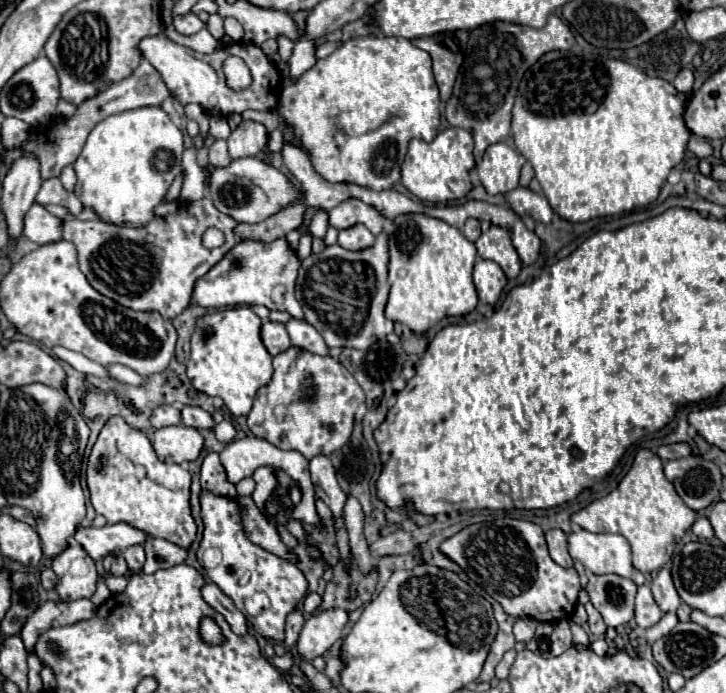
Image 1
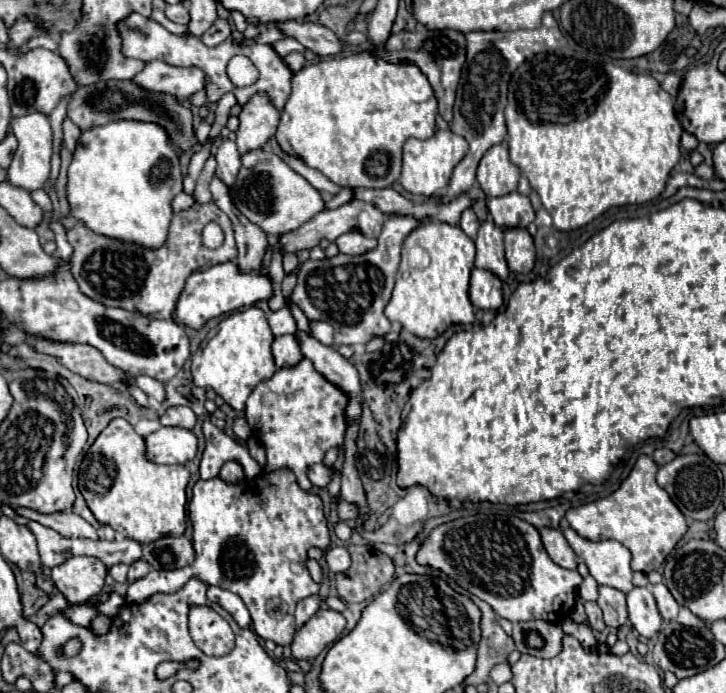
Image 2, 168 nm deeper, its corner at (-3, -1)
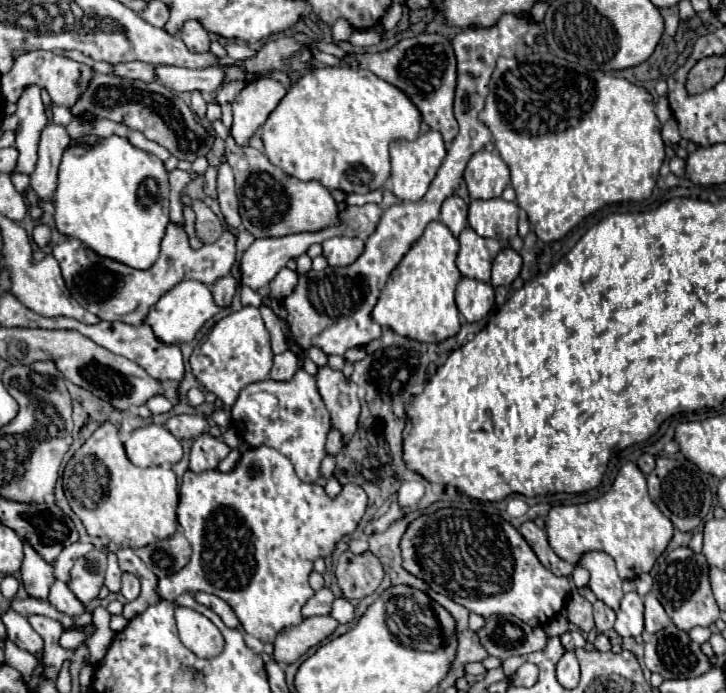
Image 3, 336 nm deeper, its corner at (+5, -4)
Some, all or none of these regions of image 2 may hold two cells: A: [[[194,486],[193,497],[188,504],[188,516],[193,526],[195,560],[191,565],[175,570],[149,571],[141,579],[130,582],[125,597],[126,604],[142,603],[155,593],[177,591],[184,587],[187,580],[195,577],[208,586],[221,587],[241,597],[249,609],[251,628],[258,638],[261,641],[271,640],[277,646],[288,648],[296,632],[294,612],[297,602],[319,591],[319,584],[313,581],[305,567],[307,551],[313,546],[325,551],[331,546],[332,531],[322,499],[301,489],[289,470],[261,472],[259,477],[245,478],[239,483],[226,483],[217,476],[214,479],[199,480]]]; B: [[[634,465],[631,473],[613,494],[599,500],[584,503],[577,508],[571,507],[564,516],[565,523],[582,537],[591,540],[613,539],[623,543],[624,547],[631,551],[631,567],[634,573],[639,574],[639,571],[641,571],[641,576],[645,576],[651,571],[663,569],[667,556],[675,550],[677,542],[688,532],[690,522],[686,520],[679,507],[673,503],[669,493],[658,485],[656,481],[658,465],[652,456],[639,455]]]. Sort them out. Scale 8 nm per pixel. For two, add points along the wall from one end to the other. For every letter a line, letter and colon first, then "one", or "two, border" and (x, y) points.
A: one
B: one

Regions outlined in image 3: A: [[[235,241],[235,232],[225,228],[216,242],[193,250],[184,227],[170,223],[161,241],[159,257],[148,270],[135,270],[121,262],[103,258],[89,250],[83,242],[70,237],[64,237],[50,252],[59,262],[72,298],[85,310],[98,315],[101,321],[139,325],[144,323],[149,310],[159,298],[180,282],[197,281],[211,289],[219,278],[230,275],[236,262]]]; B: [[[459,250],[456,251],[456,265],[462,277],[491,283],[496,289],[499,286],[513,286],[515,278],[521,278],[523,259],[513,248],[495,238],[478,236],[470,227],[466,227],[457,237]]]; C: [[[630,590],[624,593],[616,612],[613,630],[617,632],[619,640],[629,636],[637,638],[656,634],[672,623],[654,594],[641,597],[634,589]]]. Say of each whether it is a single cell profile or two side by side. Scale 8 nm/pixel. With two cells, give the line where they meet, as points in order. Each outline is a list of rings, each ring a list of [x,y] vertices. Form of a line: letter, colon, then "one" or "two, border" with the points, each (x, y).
A: one
B: two, border (505, 244), (491, 262), (490, 282)
C: two, border (644, 597), (643, 631), (645, 633)

